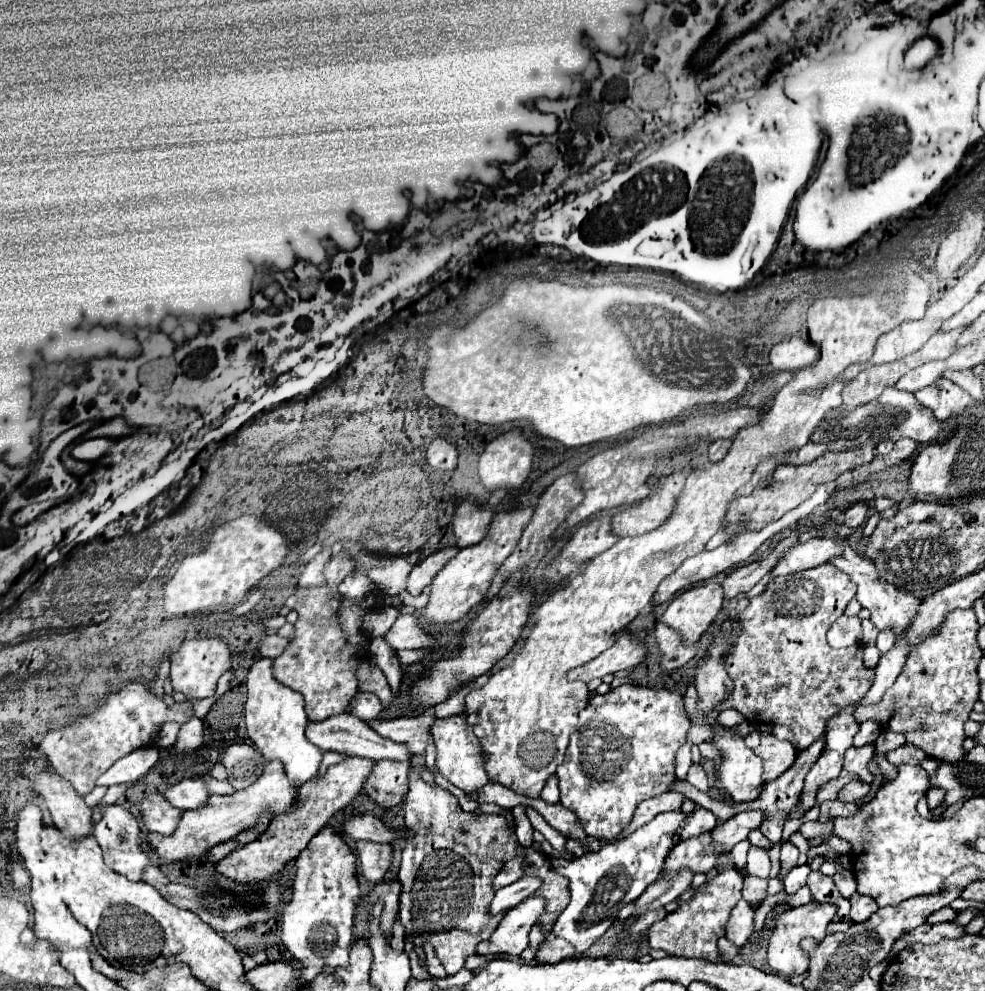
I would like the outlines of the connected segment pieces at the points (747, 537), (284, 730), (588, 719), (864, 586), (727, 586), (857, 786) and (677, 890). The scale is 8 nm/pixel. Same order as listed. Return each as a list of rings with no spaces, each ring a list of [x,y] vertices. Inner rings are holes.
[[[823,483],[823,485],[817,487],[817,491],[811,495],[811,499],[803,501],[799,507],[795,507],[795,509],[789,511],[789,513],[785,513],[783,517],[779,517],[779,519],[775,519],[775,521],[771,521],[771,523],[767,523],[763,529],[759,529],[759,531],[755,531],[755,533],[741,533],[741,535],[739,535],[735,541],[731,541],[731,543],[719,545],[719,547],[713,549],[713,551],[701,551],[699,555],[685,559],[685,561],[681,563],[681,567],[679,567],[673,575],[669,575],[669,577],[657,587],[657,593],[655,593],[655,597],[653,597],[653,605],[661,605],[661,603],[665,603],[669,597],[673,597],[677,591],[687,589],[687,587],[691,587],[691,585],[695,585],[695,583],[699,583],[699,581],[705,581],[705,579],[709,579],[709,577],[713,577],[713,575],[719,575],[719,573],[723,573],[723,571],[727,571],[727,569],[731,569],[731,567],[737,567],[739,563],[745,563],[745,561],[759,549],[761,543],[765,543],[767,539],[771,539],[771,537],[777,535],[779,531],[787,531],[787,529],[793,531],[795,525],[799,525],[805,517],[809,517],[819,505],[825,505],[825,503],[829,501],[831,493],[833,493],[833,489],[831,489],[827,483]]]
[[[259,659],[251,665],[247,675],[247,703],[245,703],[245,725],[247,735],[261,751],[267,761],[281,761],[287,773],[287,779],[293,785],[301,785],[313,779],[323,761],[323,751],[315,747],[305,737],[307,715],[303,709],[303,695],[281,685],[271,673],[271,659]]]
[[[625,683],[605,695],[593,695],[589,707],[579,713],[565,761],[557,769],[561,805],[579,815],[587,835],[617,839],[641,801],[671,791],[677,779],[675,755],[687,743],[689,729],[683,697],[675,691]],[[621,763],[625,763],[623,775]]]
[[[847,543],[847,547],[845,547],[843,555],[831,559],[831,563],[833,563],[839,571],[843,571],[843,573],[847,573],[849,577],[855,579],[855,585],[857,585],[857,601],[859,601],[863,607],[869,609],[871,621],[875,623],[875,627],[881,629],[881,631],[891,629],[891,631],[895,633],[895,639],[899,641],[899,635],[903,635],[903,633],[911,627],[913,617],[917,617],[921,599],[917,599],[917,597],[913,597],[913,595],[907,595],[907,593],[901,593],[901,591],[895,589],[895,585],[889,585],[887,581],[883,581],[883,579],[877,575],[875,565],[873,565],[871,561],[863,559],[861,555],[857,555],[857,553],[849,547],[849,543]]]
[[[799,531],[791,533],[789,537],[785,537],[771,553],[767,559],[763,561],[755,561],[755,563],[749,563],[749,565],[741,565],[737,569],[733,569],[731,573],[727,573],[721,581],[721,587],[725,591],[725,599],[735,599],[739,593],[747,593],[751,591],[753,585],[759,583],[759,579],[777,563],[777,557],[783,549],[787,549],[789,545],[793,545],[799,537]]]
[[[851,781],[851,783],[847,783],[847,785],[839,791],[837,799],[839,799],[839,801],[849,801],[849,803],[853,803],[853,801],[857,801],[859,797],[865,797],[865,795],[869,793],[869,789],[871,789],[869,783]]]
[[[682,867],[681,871],[679,871],[679,875],[673,878],[673,883],[669,891],[653,901],[649,905],[649,909],[664,907],[667,903],[674,901],[689,886],[693,876],[692,871]]]

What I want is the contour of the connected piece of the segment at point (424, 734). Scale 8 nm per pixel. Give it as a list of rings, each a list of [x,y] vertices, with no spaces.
[[[421,713],[411,717],[397,717],[389,721],[367,721],[381,737],[391,741],[403,741],[409,745],[411,753],[425,753],[431,739],[431,725],[435,723],[435,713]]]

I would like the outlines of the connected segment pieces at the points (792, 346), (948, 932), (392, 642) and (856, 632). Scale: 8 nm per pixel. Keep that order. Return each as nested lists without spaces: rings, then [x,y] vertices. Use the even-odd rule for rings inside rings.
[[[791,337],[773,345],[769,359],[777,371],[797,371],[815,365],[819,361],[819,349],[811,341]]]
[[[923,923],[917,929],[901,933],[897,937],[897,941],[893,943],[891,953],[899,955],[907,945],[913,945],[913,943],[937,943],[937,941],[941,941],[945,937],[955,939],[955,937],[963,937],[963,935],[965,935],[965,927],[955,925],[955,923],[937,923],[937,925]]]
[[[399,615],[393,627],[383,635],[387,645],[395,651],[401,649],[423,649],[431,645],[431,637],[425,633],[423,625],[415,615]]]
[[[841,615],[829,629],[827,641],[831,647],[849,647],[861,643],[859,615]]]

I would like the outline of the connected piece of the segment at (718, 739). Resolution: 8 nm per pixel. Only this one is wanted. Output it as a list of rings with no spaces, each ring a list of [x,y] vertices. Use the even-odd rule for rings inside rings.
[[[719,725],[713,739],[721,749],[721,785],[731,793],[731,799],[741,803],[759,797],[763,789],[763,761],[743,745],[743,739],[733,729]]]

